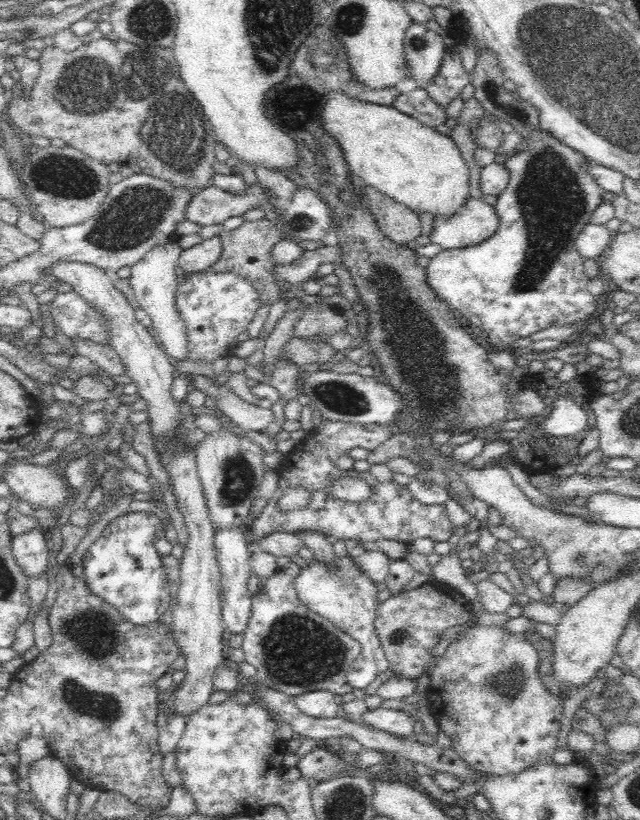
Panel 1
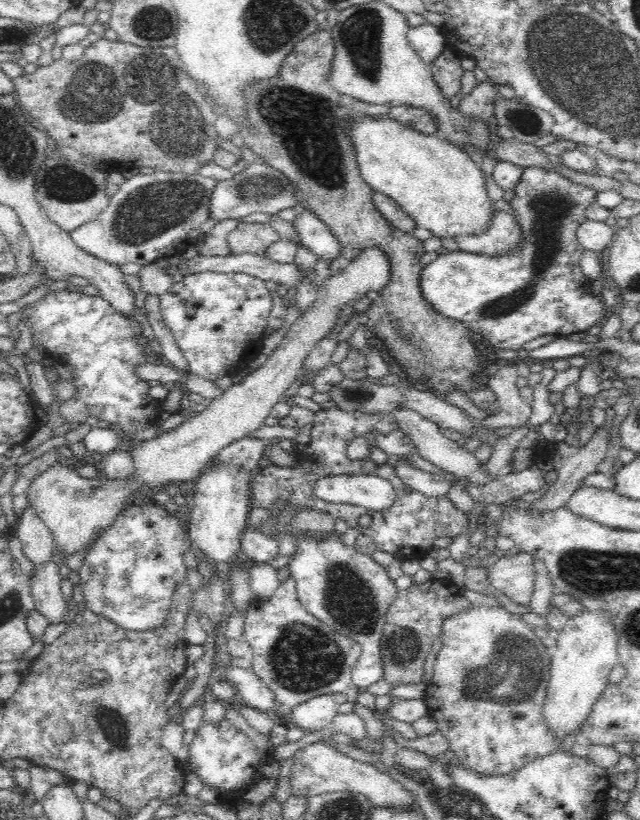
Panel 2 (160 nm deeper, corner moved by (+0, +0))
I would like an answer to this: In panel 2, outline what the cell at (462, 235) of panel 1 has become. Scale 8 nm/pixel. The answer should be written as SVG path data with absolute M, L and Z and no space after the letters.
M496 212L491 227L481 235L457 236L460 251L476 256L514 256L523 245L523 230L514 216Z

